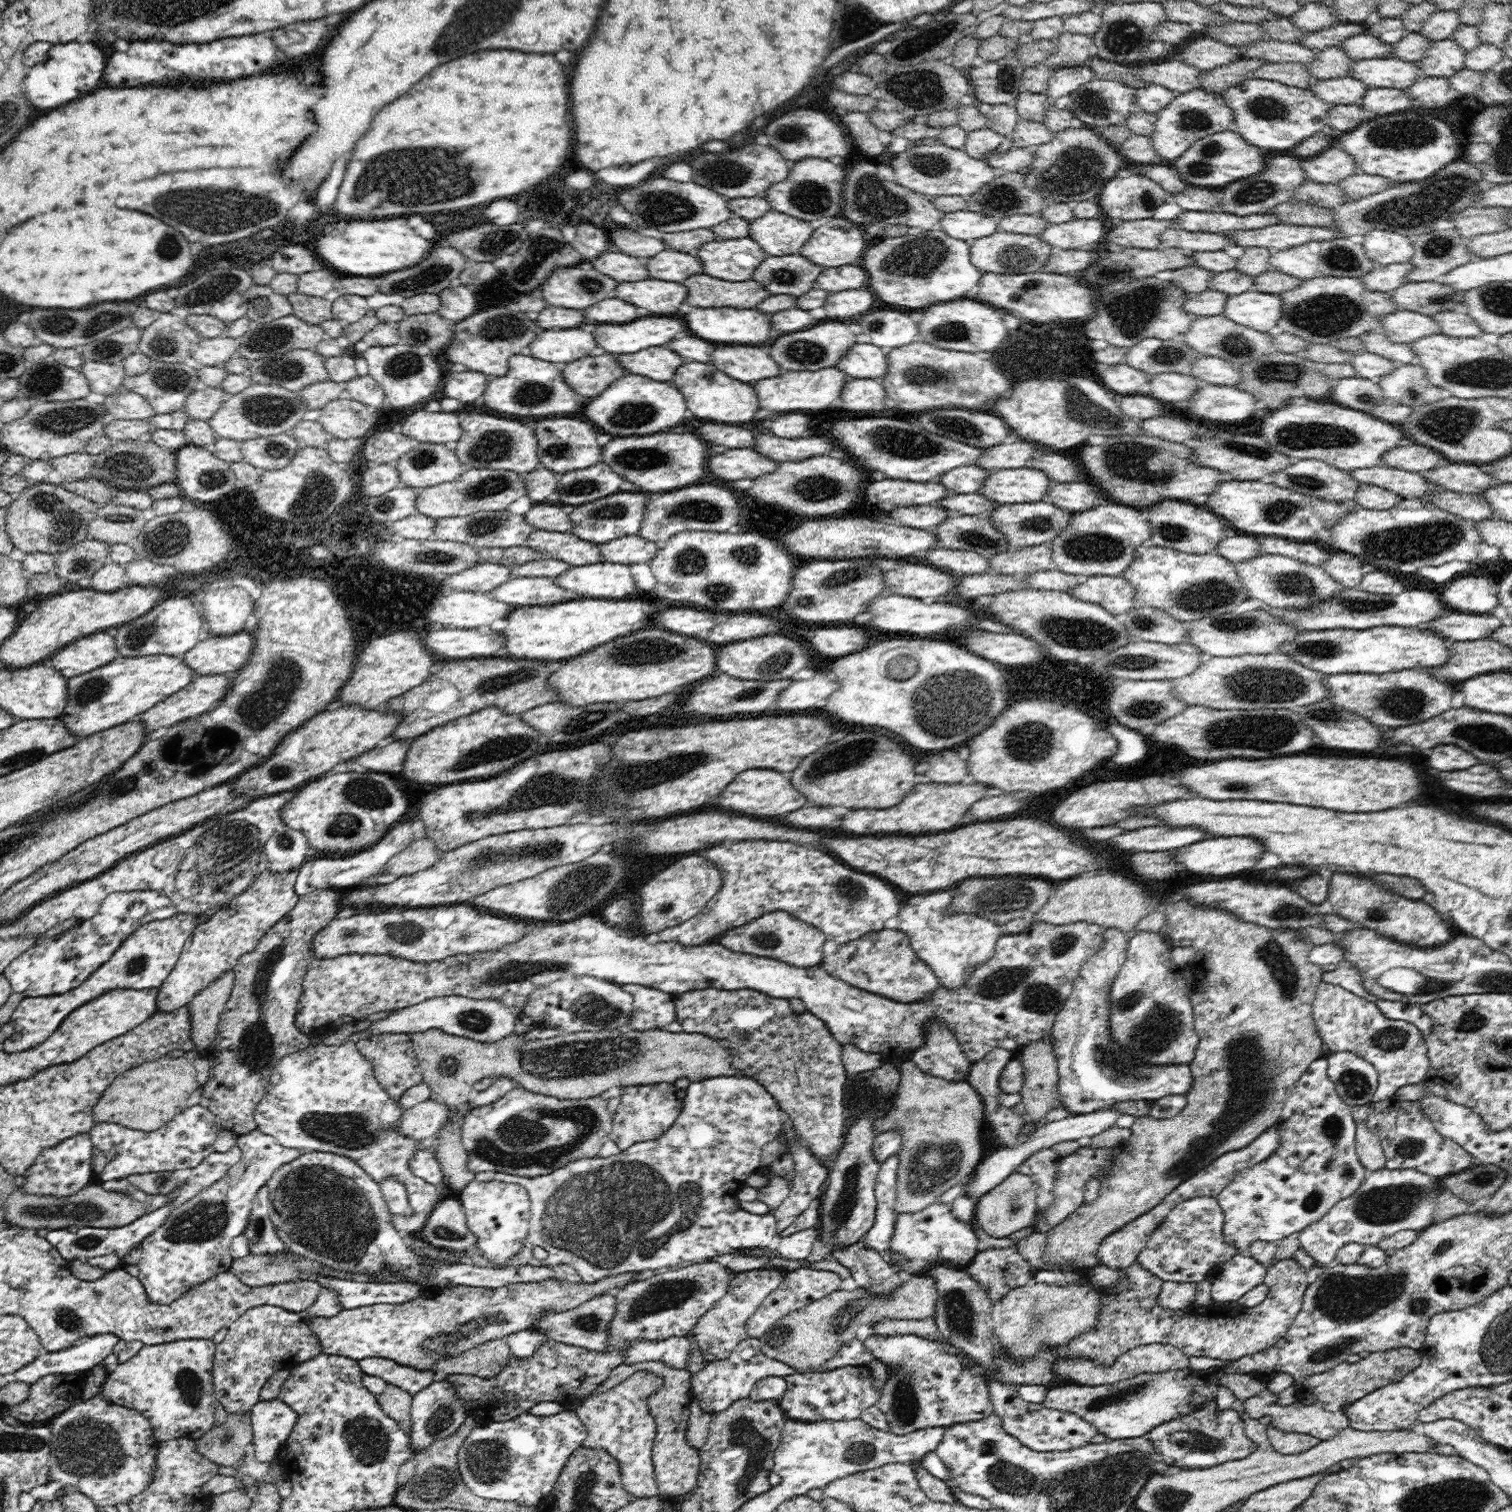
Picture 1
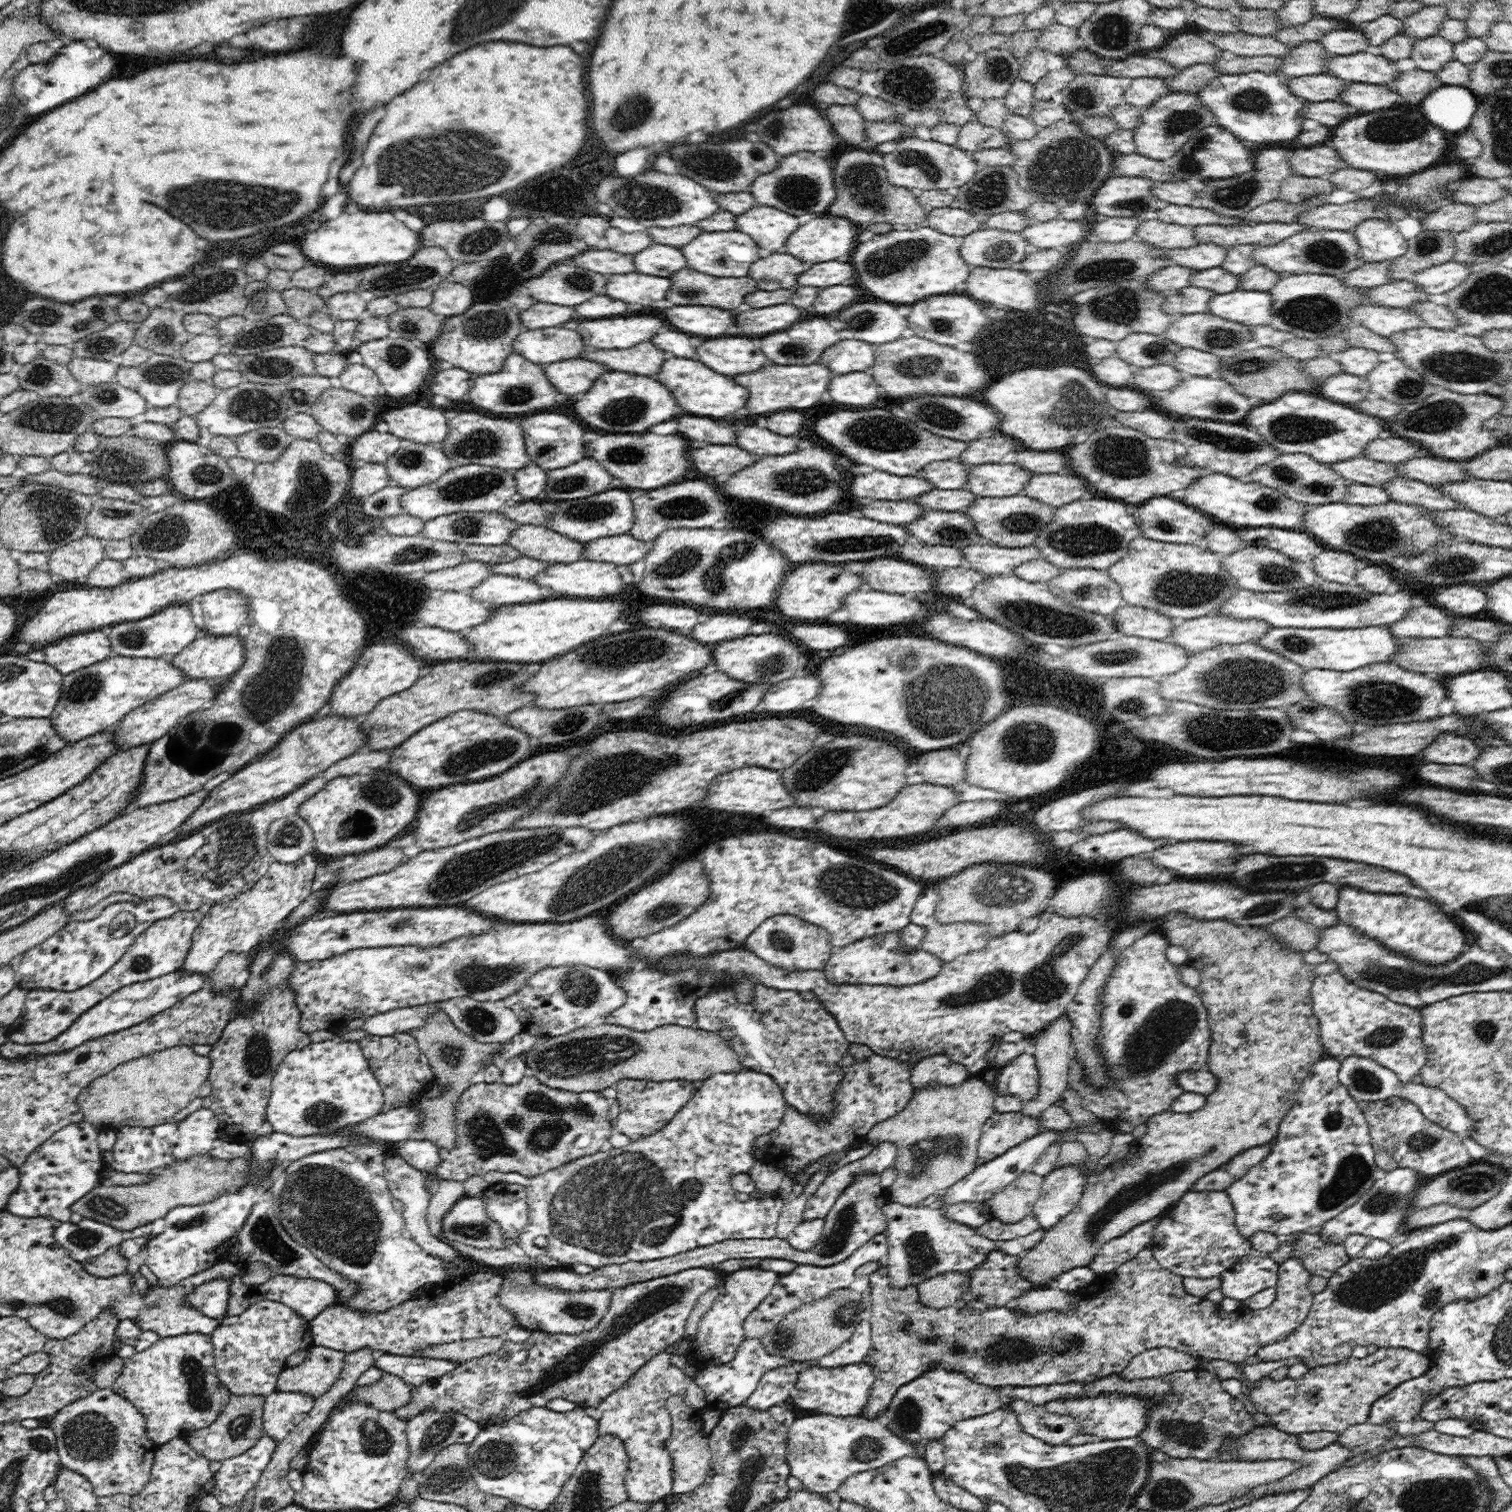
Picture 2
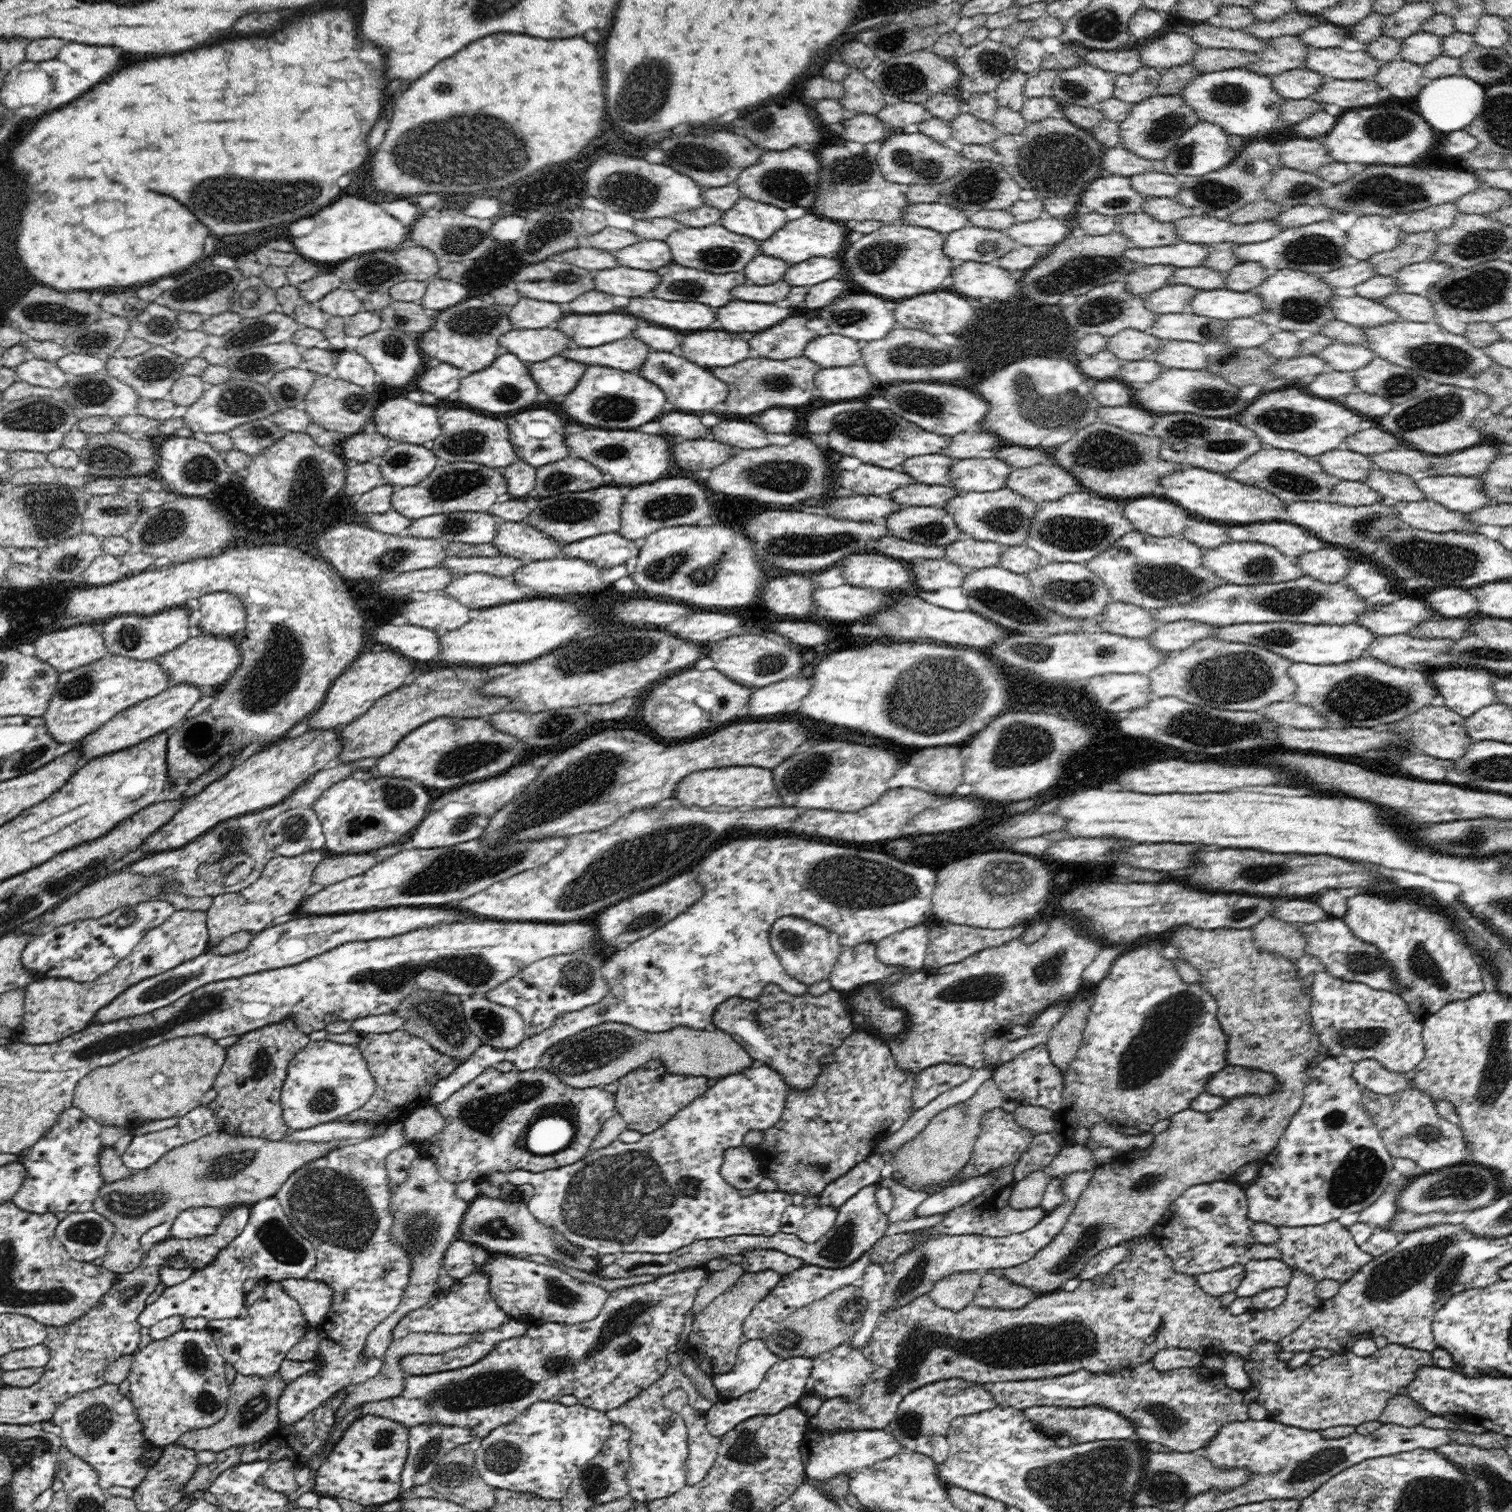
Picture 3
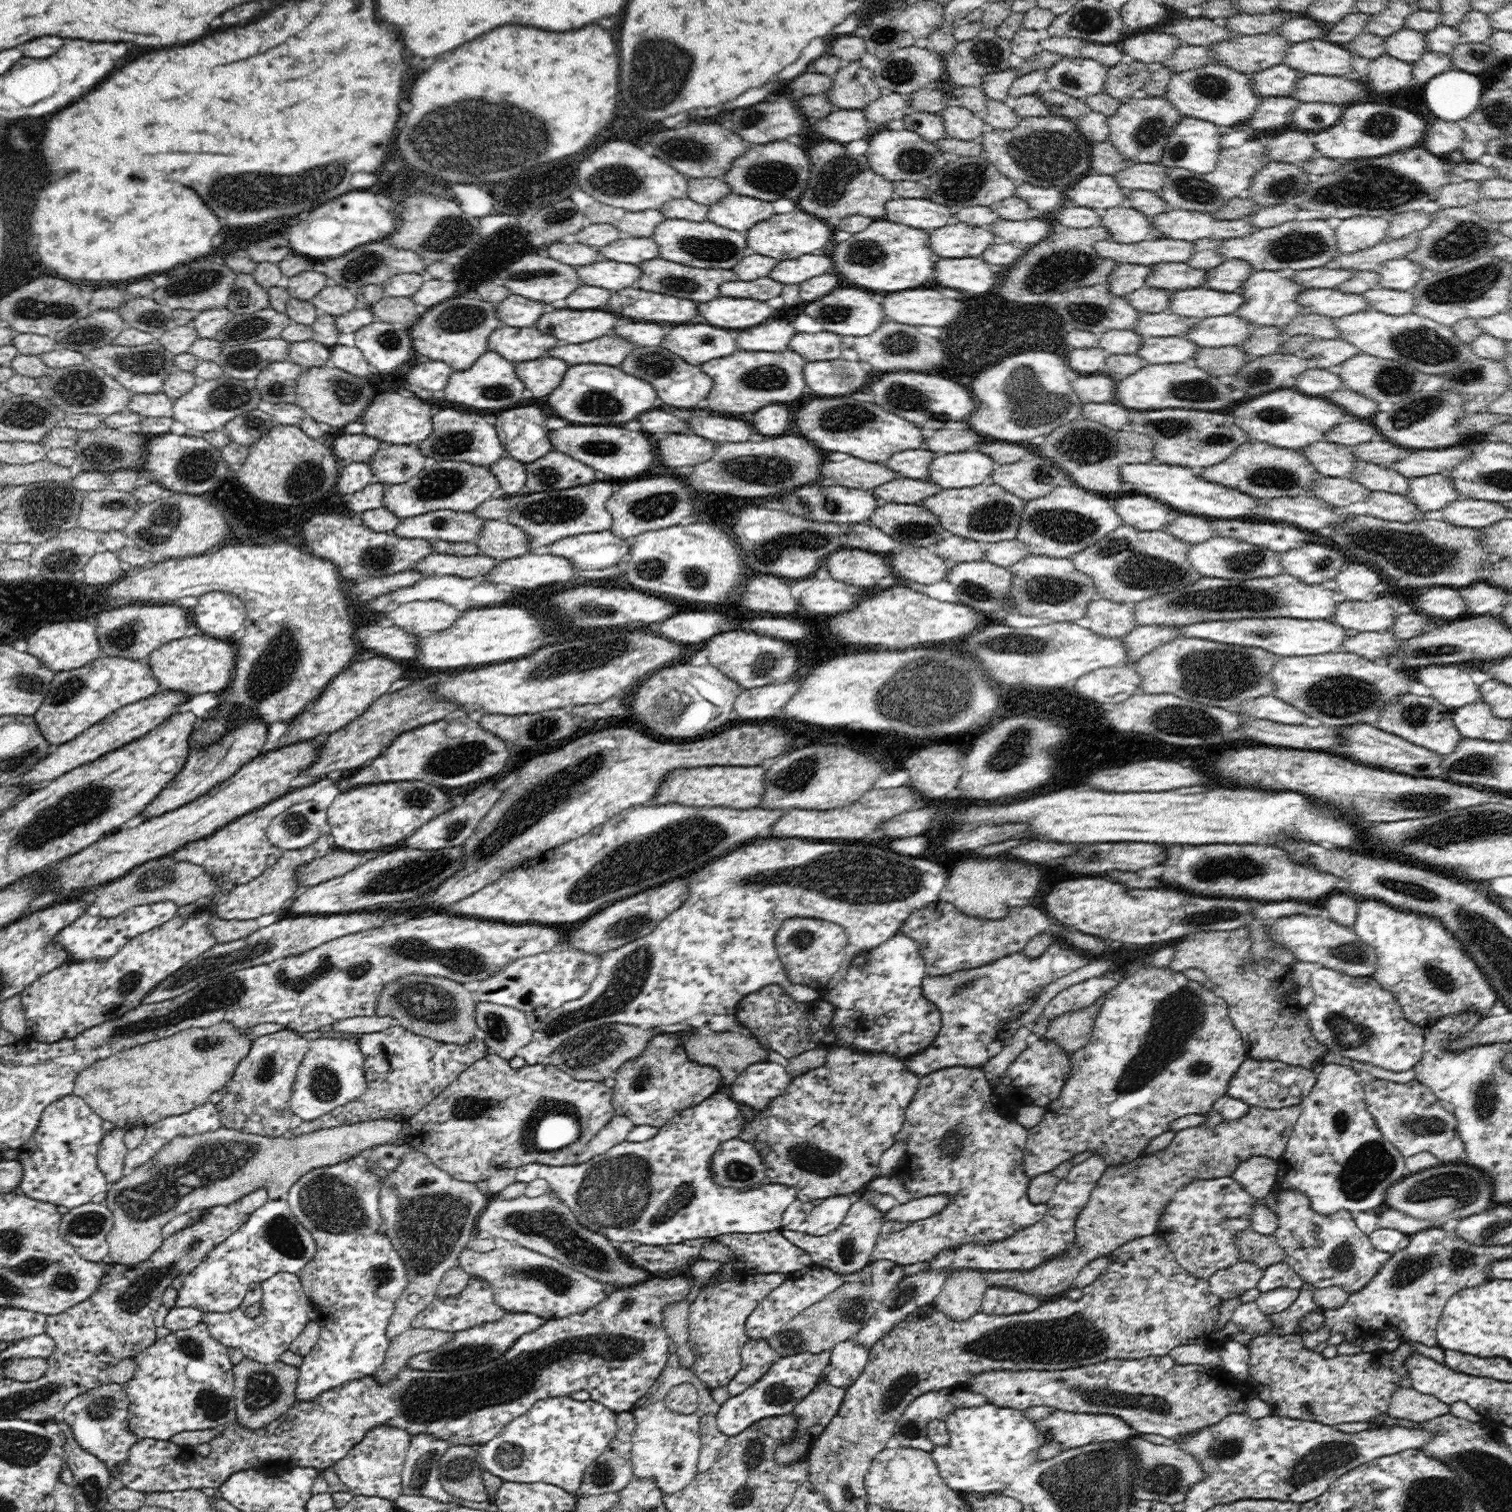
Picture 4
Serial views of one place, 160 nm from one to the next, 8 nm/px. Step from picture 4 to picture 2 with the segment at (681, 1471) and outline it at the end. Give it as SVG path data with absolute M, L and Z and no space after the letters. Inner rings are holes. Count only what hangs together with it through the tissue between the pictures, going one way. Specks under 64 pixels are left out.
M658 1353L644 1362L620 1388L604 1396L600 1404L583 1407L588 1417L598 1422L598 1437L614 1435L624 1443L629 1457L625 1488L631 1501L656 1503L673 1495L672 1458L664 1447L664 1442L670 1438L672 1421L665 1404L670 1396L696 1385L692 1377L670 1363L670 1354Z

